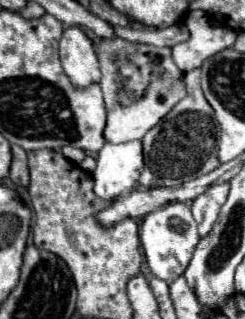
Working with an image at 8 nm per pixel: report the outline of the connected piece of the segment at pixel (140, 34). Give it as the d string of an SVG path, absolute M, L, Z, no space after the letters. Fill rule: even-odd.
M183 23L165 27L165 29L155 29L155 31L137 31L137 29L125 29L125 27L115 27L117 37L133 41L133 43L147 43L155 47L173 47L177 43L187 41L189 29Z

